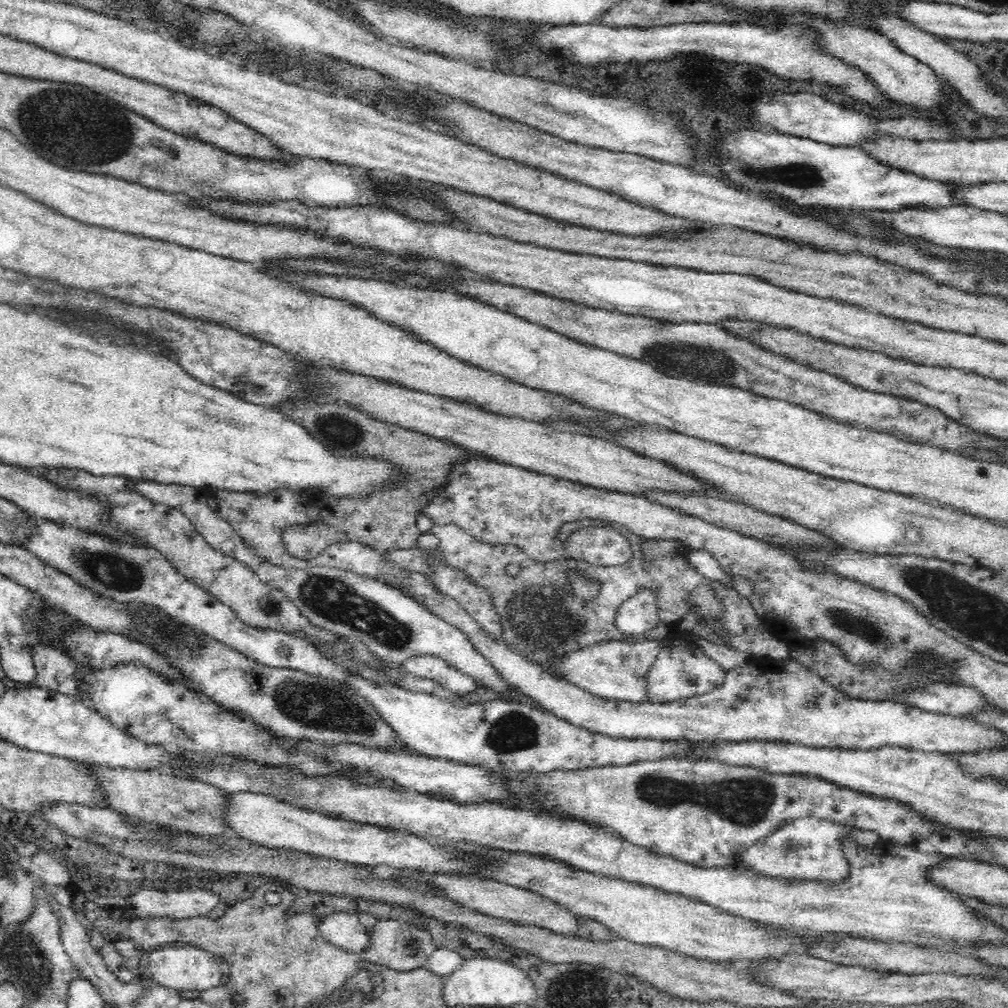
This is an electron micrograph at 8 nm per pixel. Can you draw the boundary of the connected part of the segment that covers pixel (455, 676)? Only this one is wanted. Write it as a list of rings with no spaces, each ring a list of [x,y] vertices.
[[[418,656],[410,658],[400,666],[400,671],[406,675],[416,678],[433,680],[438,686],[446,692],[457,696],[470,694],[476,684],[466,674],[448,666],[448,663],[441,658],[434,656]]]

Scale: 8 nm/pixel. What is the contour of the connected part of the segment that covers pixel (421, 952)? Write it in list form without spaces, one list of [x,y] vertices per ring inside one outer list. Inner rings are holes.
[[[380,920],[372,928],[368,928],[368,935],[370,935],[370,948],[360,952],[362,959],[386,965],[397,971],[411,971],[424,967],[436,949],[428,931],[420,929],[418,925],[410,926],[400,920]]]

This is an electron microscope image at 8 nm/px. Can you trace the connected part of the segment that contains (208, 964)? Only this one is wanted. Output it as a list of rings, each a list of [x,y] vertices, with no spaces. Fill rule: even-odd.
[[[174,942],[164,944],[150,951],[148,976],[153,982],[176,991],[210,990],[222,982],[219,960],[211,952],[186,944]]]

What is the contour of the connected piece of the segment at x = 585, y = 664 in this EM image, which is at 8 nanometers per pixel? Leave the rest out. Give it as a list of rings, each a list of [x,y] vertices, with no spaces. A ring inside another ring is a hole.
[[[648,640],[641,643],[622,641],[605,641],[594,644],[564,656],[562,660],[552,660],[547,667],[560,667],[566,673],[566,680],[582,687],[591,695],[611,700],[612,702],[632,702],[634,704],[650,703],[646,678],[657,659],[657,654],[665,640]]]

